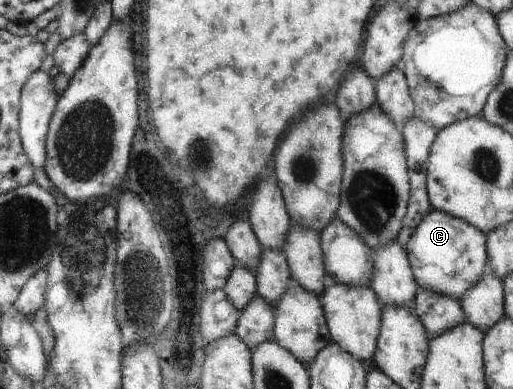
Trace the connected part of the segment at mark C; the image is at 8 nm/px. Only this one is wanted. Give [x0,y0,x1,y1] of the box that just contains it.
[405,211,488,301]

